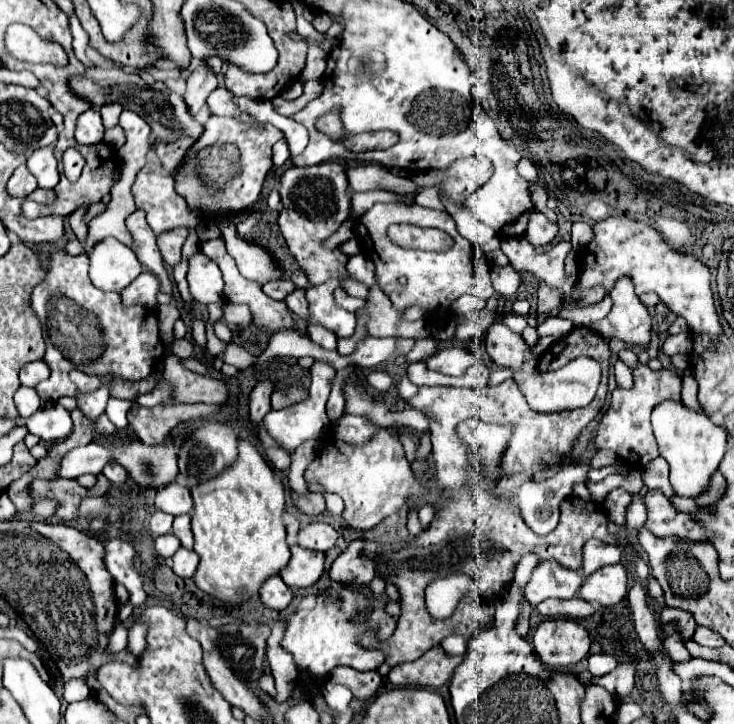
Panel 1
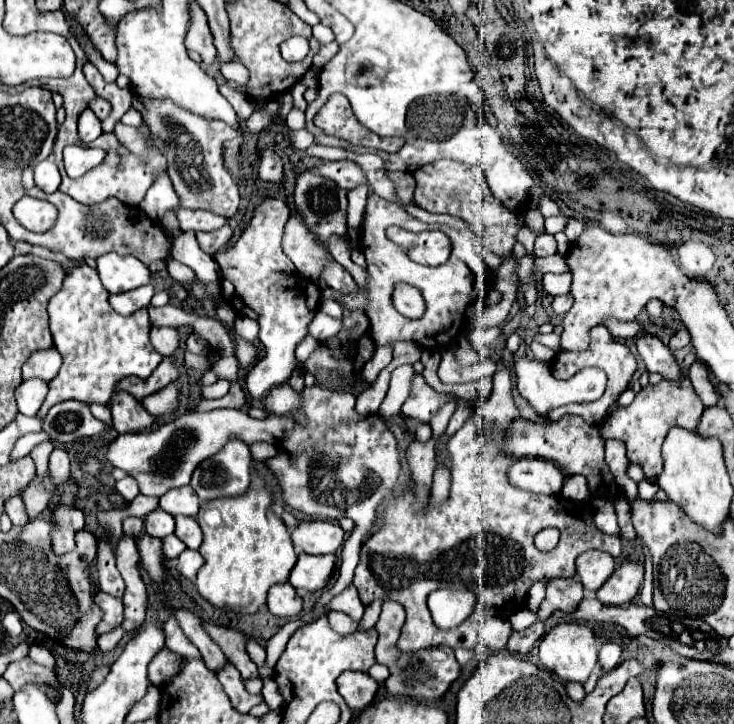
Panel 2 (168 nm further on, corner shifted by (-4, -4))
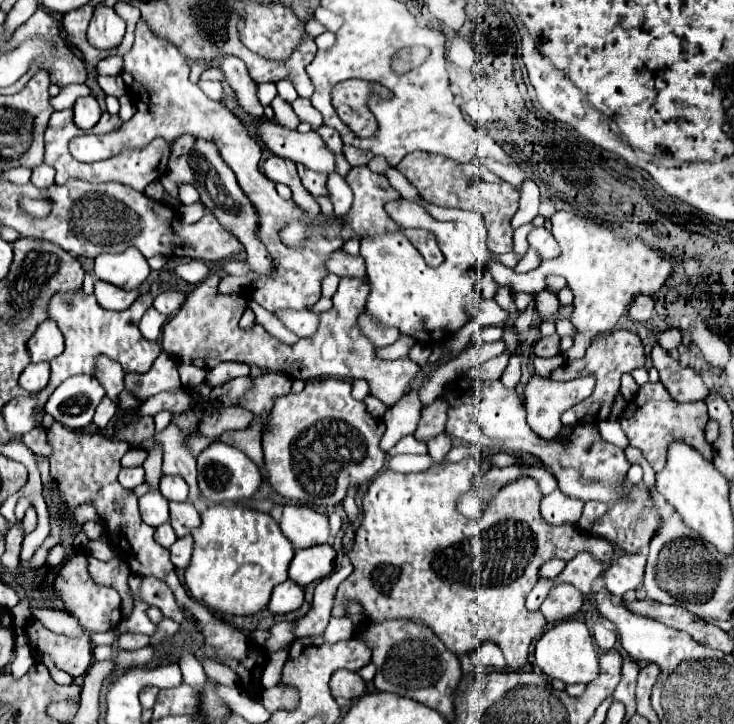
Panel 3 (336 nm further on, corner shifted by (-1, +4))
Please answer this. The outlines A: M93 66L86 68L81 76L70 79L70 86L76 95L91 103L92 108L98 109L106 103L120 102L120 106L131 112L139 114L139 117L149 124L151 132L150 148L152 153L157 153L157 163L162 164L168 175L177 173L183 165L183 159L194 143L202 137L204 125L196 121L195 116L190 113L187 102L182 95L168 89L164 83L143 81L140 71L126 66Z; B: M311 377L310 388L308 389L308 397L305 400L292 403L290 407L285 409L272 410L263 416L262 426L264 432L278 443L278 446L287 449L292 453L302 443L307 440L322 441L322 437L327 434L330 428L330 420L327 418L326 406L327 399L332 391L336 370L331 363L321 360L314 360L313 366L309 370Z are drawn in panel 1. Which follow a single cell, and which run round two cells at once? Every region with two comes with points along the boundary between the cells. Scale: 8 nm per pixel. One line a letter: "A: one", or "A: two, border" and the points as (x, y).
A: one
B: one

